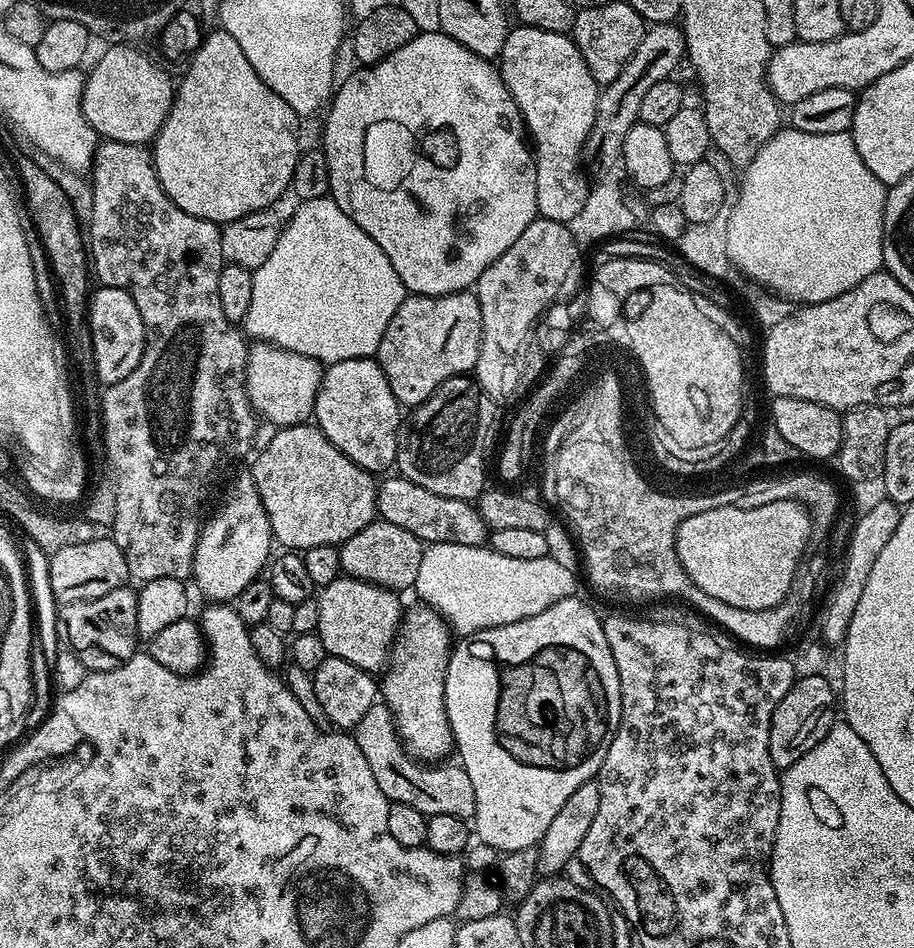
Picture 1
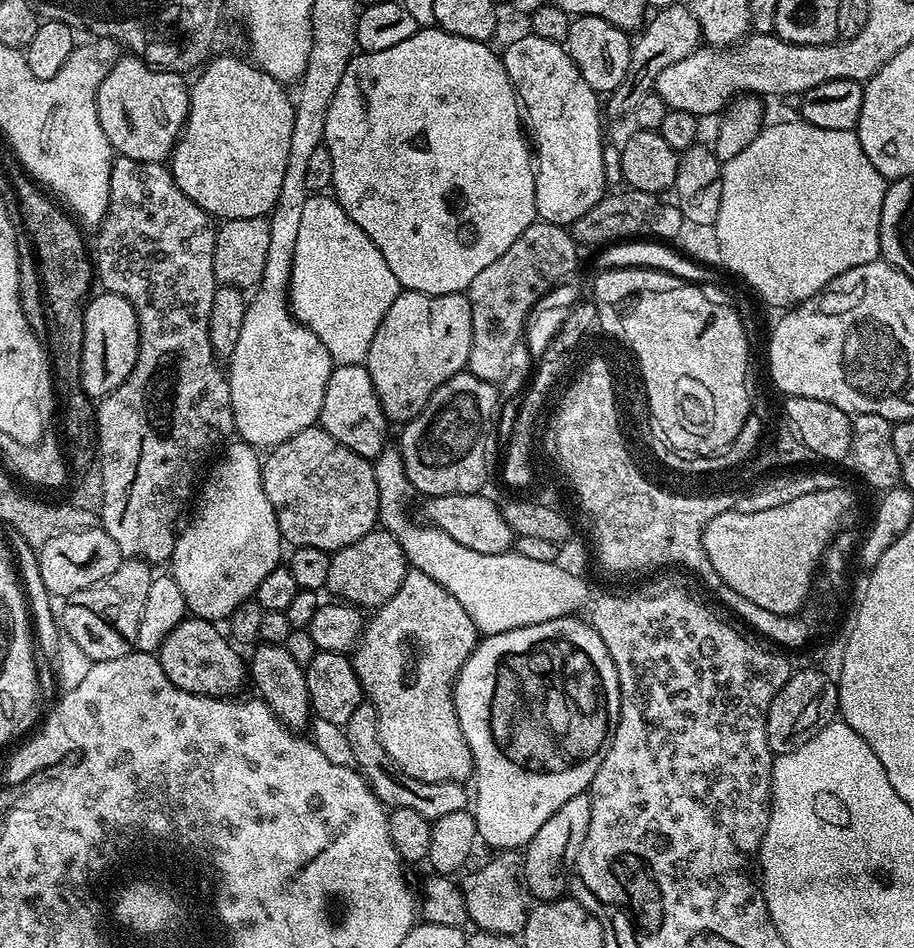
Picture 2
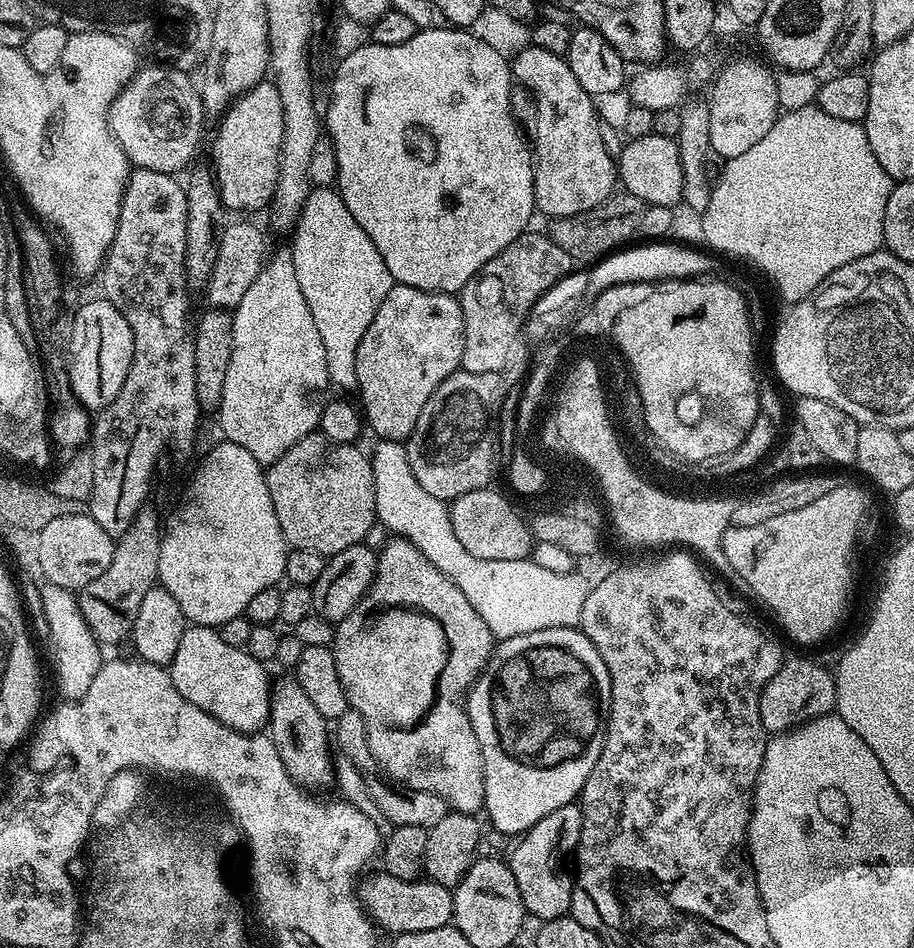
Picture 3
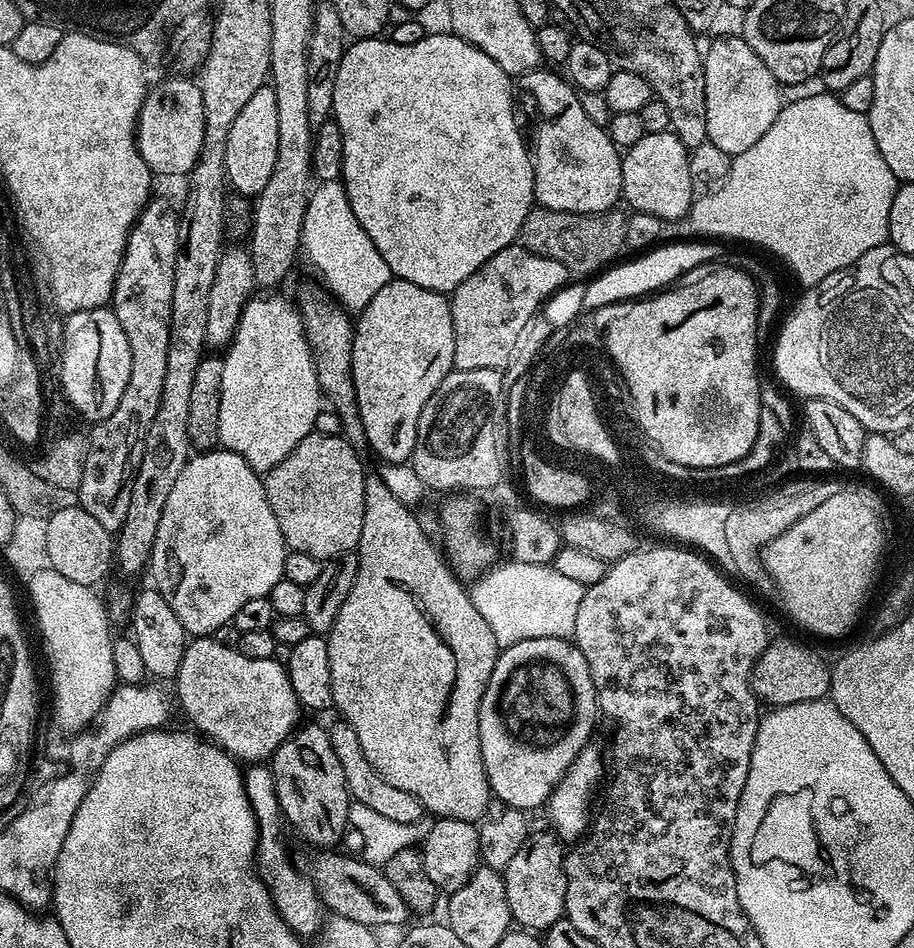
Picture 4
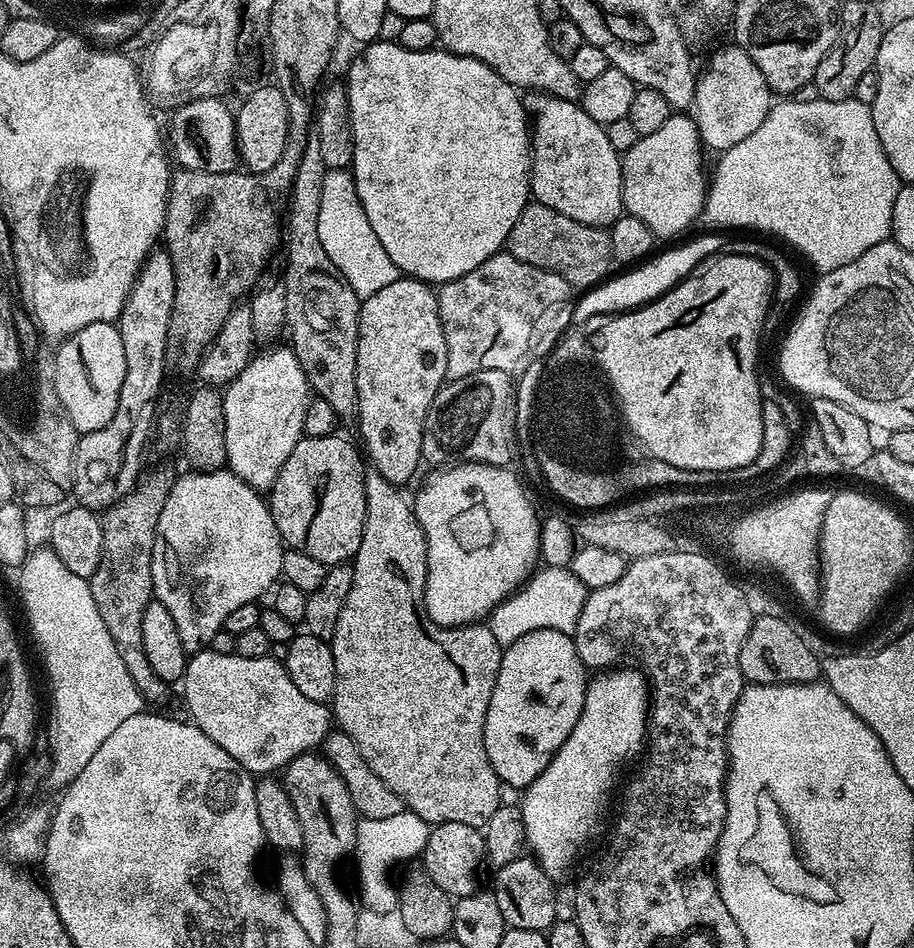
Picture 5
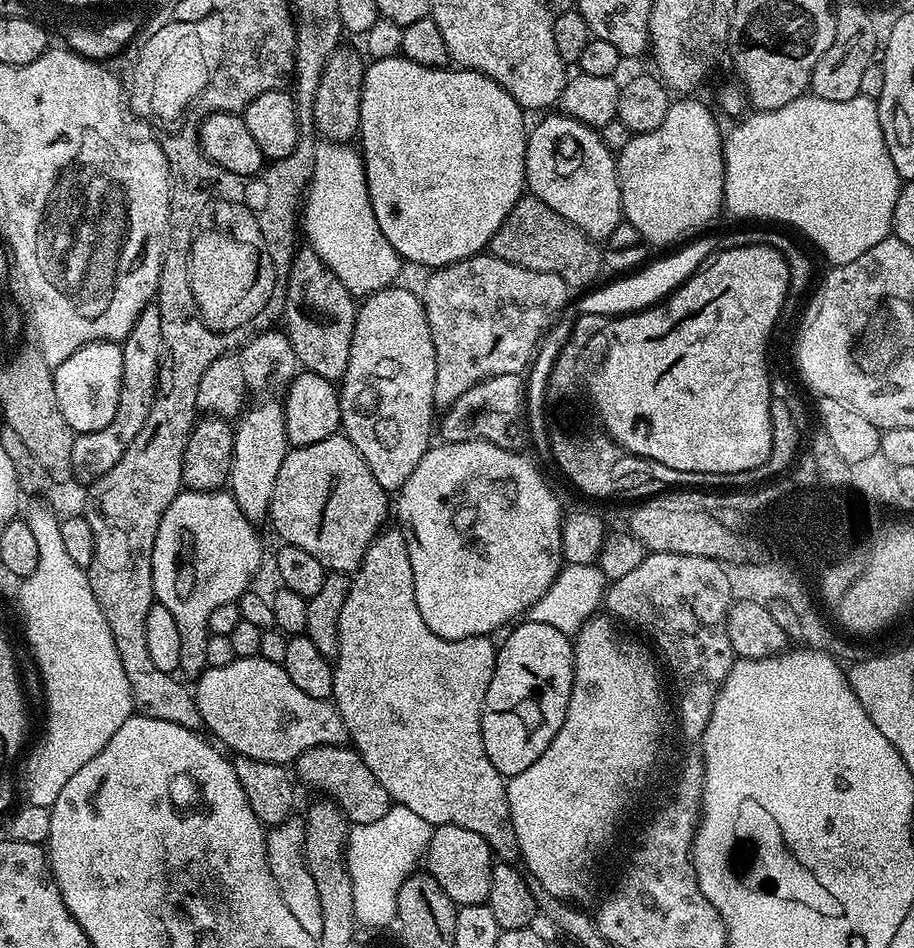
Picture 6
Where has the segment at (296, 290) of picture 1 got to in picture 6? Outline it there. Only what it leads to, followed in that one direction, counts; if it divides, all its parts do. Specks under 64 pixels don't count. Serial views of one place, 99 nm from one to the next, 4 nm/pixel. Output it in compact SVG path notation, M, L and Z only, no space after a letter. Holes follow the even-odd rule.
M352 146L324 147L328 148L317 147L312 183L302 204L307 247L316 251L352 296L363 298L393 287L399 281L402 261L378 228L378 218L374 218L361 153Z

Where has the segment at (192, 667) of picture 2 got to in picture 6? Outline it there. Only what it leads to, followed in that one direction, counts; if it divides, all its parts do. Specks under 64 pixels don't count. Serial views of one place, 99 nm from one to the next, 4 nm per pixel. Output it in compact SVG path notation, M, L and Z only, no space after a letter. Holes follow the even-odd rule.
M263 657L237 658L226 666L207 667L195 681L194 695L199 708L201 723L221 745L226 744L239 756L252 760L270 761L285 766L291 765L302 753L323 744L349 743L346 722L342 722L340 711L335 704L310 698L310 694L302 694L294 682L290 682L290 674L286 674L283 664L266 661Z

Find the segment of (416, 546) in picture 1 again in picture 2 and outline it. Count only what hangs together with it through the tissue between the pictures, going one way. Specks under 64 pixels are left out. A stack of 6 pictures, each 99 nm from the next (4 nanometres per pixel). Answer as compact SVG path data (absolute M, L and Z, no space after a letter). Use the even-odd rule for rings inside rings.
M377 526L371 532L362 534L358 542L342 546L330 555L330 571L326 577L326 592L337 601L362 610L381 608L394 594L406 578L410 565L398 538Z

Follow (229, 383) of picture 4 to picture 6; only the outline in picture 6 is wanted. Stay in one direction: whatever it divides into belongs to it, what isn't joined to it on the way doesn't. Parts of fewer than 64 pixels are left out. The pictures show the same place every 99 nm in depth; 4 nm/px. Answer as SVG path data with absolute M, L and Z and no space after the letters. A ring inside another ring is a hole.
M264 398L261 404L247 409L239 417L234 431L234 454L232 455L232 472L228 475L228 484L232 497L238 502L242 514L253 522L269 519L268 507L274 494L274 478L278 478L278 470L282 467L282 458L286 458L288 435L286 434L286 417L284 405L279 399Z

